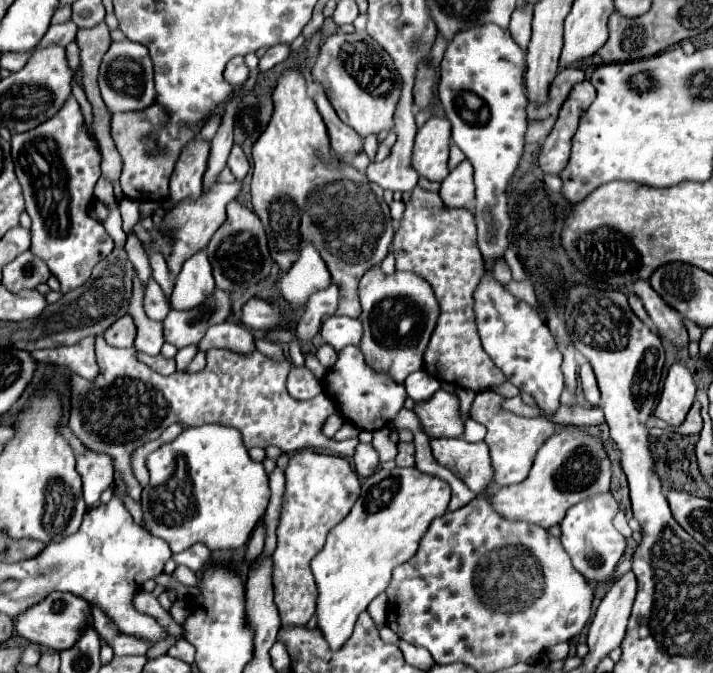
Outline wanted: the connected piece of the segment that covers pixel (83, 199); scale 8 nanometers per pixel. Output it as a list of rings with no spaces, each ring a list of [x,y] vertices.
[[[70,96],[64,106],[58,110],[58,114],[54,114],[50,120],[42,122],[40,126],[22,132],[22,134],[14,134],[12,136],[12,160],[16,166],[16,176],[24,188],[24,200],[26,200],[26,212],[32,218],[32,254],[42,258],[48,268],[52,270],[52,274],[60,280],[60,290],[62,294],[82,286],[90,274],[92,268],[106,258],[112,248],[114,248],[114,240],[108,236],[108,232],[104,230],[104,226],[90,218],[88,214],[88,206],[92,206],[92,192],[94,192],[94,184],[100,178],[100,150],[96,146],[96,140],[92,136],[92,132],[86,128],[84,124],[84,116],[80,112],[80,106],[76,102],[74,96]]]

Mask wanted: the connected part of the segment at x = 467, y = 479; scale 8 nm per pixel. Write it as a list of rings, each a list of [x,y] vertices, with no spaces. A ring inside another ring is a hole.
[[[430,438],[430,448],[432,456],[476,494],[494,482],[486,442],[472,444],[464,438]]]

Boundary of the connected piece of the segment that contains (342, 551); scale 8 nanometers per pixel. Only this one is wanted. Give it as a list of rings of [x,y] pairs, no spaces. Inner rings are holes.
[[[418,468],[378,470],[362,480],[362,494],[352,512],[330,530],[326,546],[310,564],[318,586],[318,630],[332,652],[350,638],[358,616],[368,604],[388,588],[392,570],[416,554],[430,522],[446,512],[448,502],[450,486],[440,478],[422,474]]]

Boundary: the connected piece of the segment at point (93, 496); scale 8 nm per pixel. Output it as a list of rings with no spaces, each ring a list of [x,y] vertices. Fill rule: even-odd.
[[[88,450],[88,454],[76,458],[76,470],[82,478],[84,500],[90,508],[98,504],[102,492],[114,482],[112,460],[106,454],[96,454],[94,450]]]

